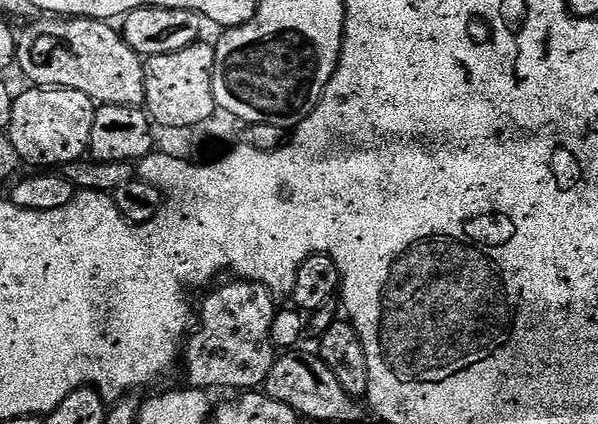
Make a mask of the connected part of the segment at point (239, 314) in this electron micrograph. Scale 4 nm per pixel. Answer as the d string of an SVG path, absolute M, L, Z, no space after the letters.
M232 282L225 283L222 287L214 286L208 292L210 295L199 303L199 326L187 339L190 388L260 388L279 358L271 335L273 319L279 310L278 304L273 304L273 292L262 283Z

